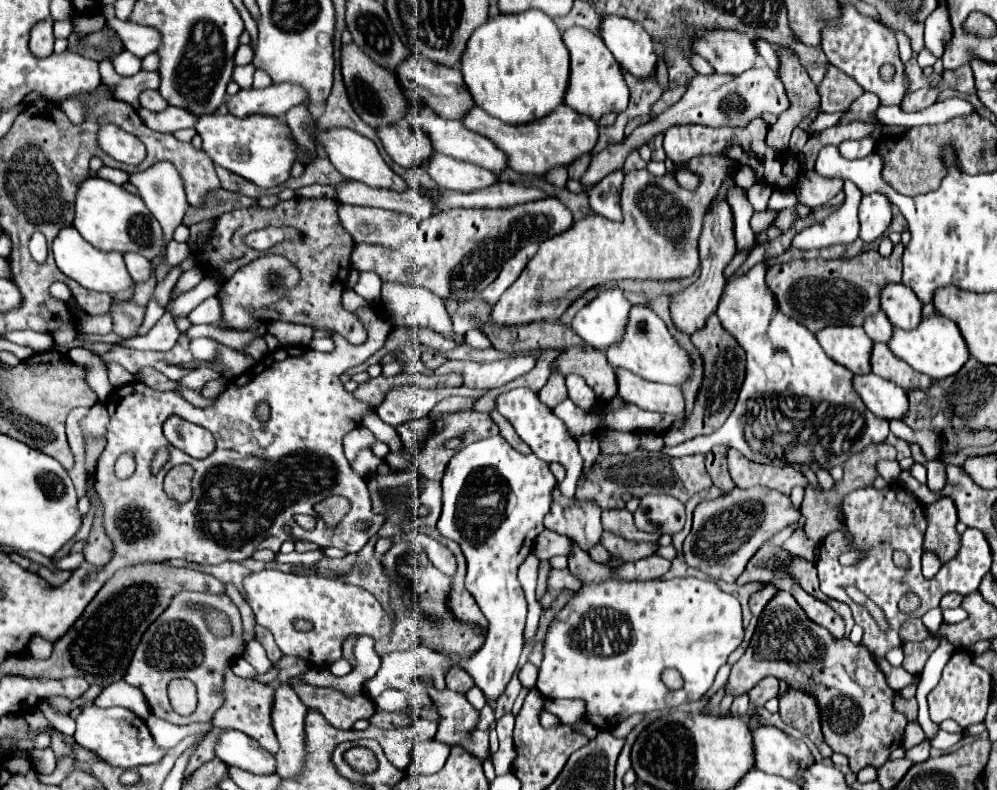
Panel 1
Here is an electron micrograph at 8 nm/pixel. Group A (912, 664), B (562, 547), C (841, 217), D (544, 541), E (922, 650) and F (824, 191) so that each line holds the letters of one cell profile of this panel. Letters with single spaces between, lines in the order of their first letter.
A E
B D
C
F

